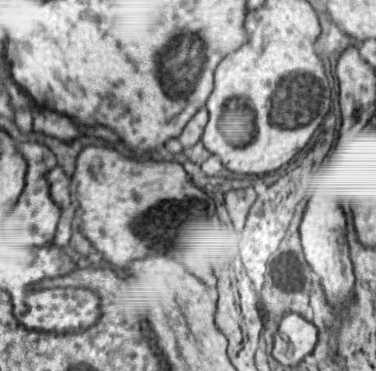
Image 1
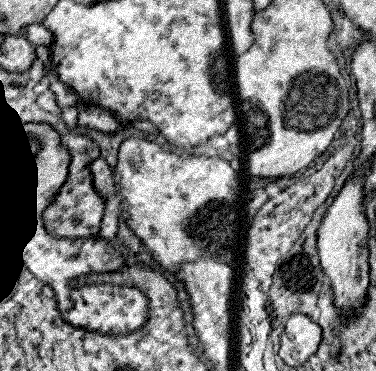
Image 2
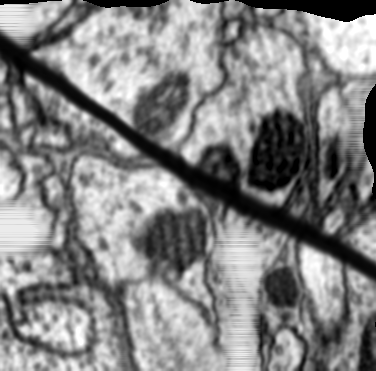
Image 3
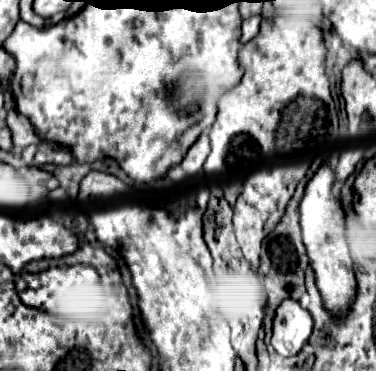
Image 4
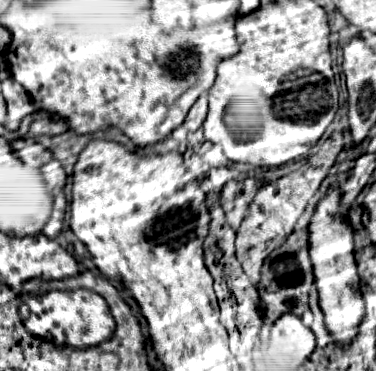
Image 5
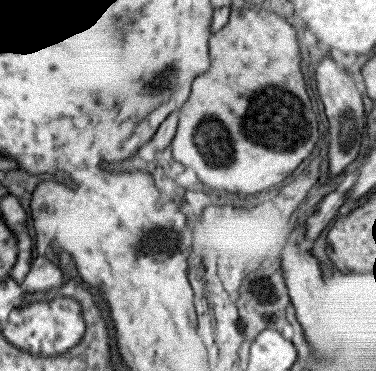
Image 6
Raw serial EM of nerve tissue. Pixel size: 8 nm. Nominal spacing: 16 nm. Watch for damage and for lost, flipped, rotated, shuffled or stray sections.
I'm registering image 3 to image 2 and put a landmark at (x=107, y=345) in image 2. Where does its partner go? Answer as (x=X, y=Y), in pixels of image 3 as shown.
(x=55, y=360)

